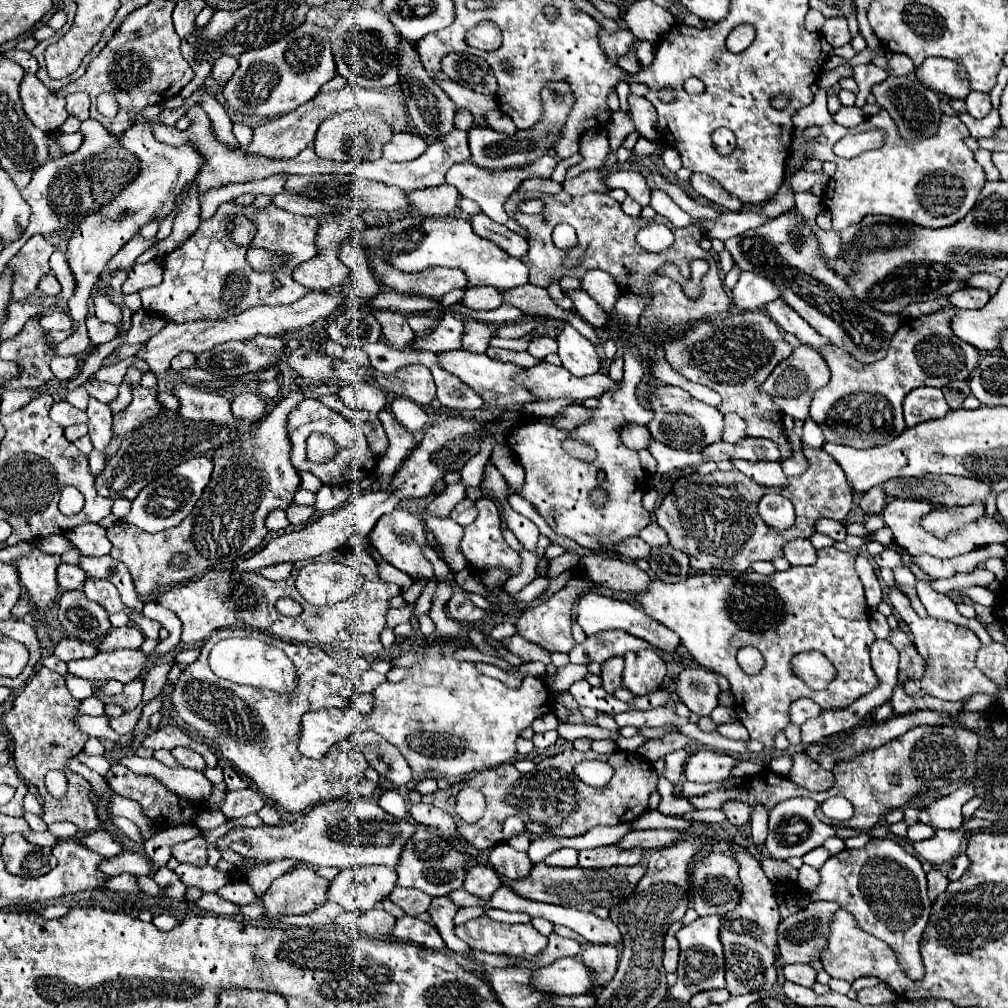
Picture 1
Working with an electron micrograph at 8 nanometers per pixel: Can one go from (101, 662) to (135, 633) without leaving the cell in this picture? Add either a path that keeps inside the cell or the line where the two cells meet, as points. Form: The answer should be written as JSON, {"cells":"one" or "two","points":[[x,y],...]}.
{"cells":"two","points":[[98,651],[109,653],[120,649],[141,649]]}

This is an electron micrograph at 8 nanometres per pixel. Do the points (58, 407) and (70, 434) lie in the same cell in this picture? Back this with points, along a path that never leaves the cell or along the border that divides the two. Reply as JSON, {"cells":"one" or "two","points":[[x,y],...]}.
{"cells":"two","points":[[64,429],[75,424],[88,423]]}

